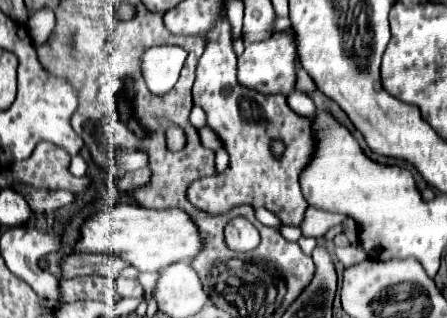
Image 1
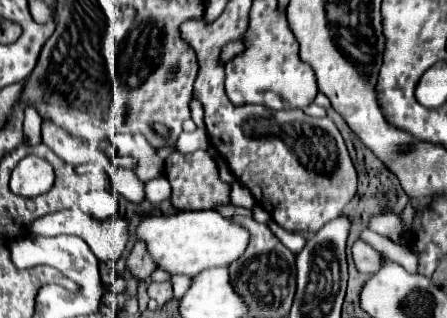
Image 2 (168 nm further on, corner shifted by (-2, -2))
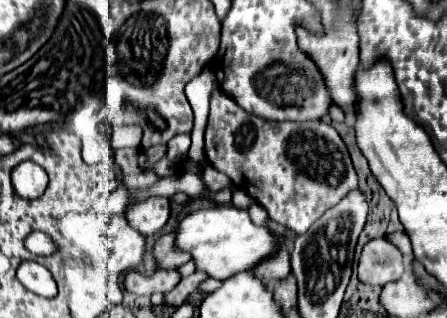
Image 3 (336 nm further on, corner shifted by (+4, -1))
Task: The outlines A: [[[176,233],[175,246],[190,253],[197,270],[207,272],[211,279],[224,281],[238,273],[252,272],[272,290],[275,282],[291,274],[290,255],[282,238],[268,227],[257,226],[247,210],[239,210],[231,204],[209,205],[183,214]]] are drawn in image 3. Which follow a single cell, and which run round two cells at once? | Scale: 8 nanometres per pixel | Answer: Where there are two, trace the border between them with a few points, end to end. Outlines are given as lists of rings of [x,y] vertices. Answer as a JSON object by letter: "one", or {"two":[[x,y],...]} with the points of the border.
{"A":{"two":[[282,243],[274,254],[262,260],[252,271]]}}

